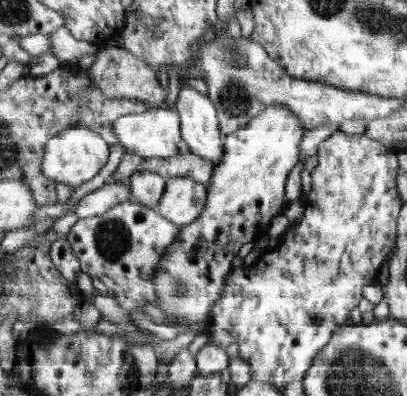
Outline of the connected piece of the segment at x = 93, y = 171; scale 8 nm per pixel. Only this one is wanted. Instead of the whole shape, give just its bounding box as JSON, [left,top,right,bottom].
[43,128,111,190]

